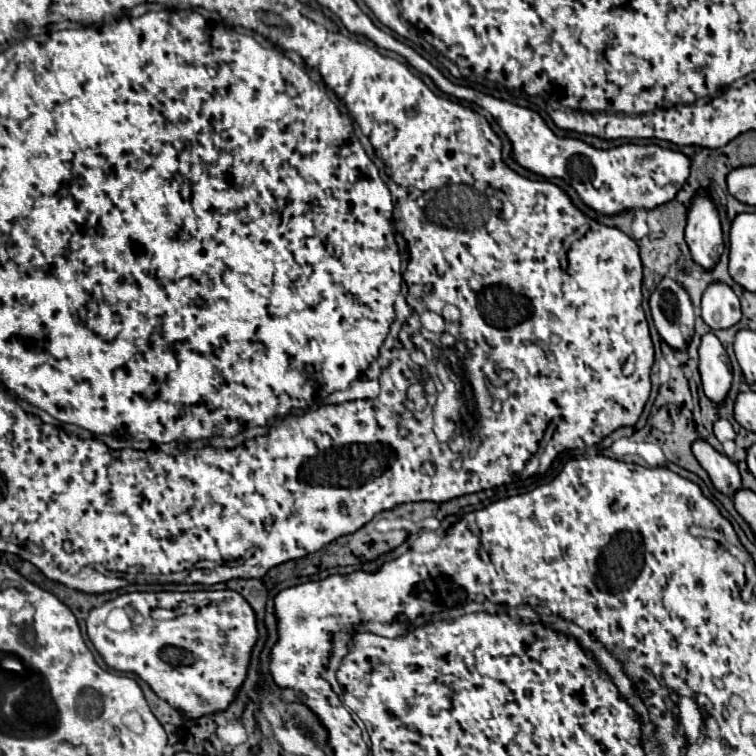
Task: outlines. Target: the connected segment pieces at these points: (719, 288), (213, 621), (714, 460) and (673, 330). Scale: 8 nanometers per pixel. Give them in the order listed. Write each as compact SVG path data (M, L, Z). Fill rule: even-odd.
M711 283L703 293L701 317L711 329L729 329L741 319L739 297L727 283Z
M231 589L185 593L135 591L91 609L87 635L109 667L139 675L161 699L193 719L223 711L233 701L247 673L257 627L249 603ZM115 607L143 615L143 623L133 625L125 633L107 629L105 617Z
M705 439L693 441L691 451L721 493L731 497L737 489L741 489L741 477L739 477L737 465L717 449L713 449Z
M663 277L651 293L649 307L661 339L673 349L685 349L695 325L695 309L685 287L671 277Z

